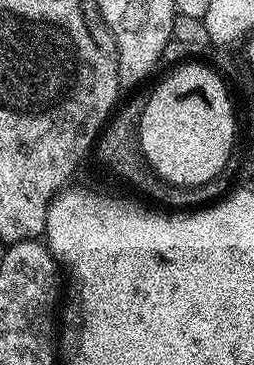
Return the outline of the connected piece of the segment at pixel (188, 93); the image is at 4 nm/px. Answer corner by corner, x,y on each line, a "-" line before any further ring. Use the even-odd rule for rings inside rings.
182,63
169,71
149,98
144,98
141,120
137,122
137,143
144,164
162,182
170,181
173,187
204,187
226,172
225,164
233,153
233,140
237,137
237,117
225,87
226,82
216,68

